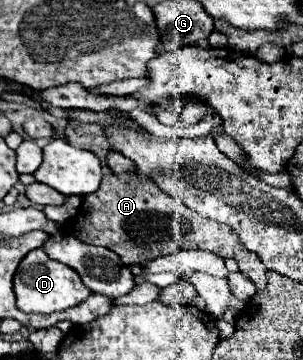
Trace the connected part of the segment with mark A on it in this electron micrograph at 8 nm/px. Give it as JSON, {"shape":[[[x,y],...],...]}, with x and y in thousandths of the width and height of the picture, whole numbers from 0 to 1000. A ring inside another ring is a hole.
{"shape":[[[350,486],[323,531],[271,547],[257,597],[205,625],[205,647],[284,669],[290,681],[337,681],[370,692],[396,708],[409,736],[455,736],[535,708],[581,703],[594,692],[673,692],[739,719],[779,719],[792,753],[838,781],[851,808],[865,808],[884,786],[884,747],[865,719],[845,703],[812,697],[785,653],[752,625],[653,597],[594,553],[535,531],[521,514],[455,492]]]}

